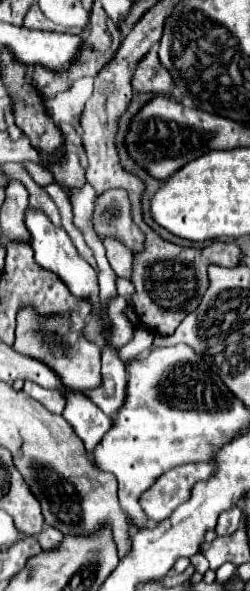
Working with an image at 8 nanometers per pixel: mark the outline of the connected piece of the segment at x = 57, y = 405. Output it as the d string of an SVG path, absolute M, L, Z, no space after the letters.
M25 380L25 384L23 384L23 392L25 392L27 396L31 396L33 400L41 402L41 404L43 404L49 412L53 412L53 414L61 414L63 408L65 408L65 398L63 398L61 392L53 392L53 390L41 388L41 386L35 384L35 382Z

